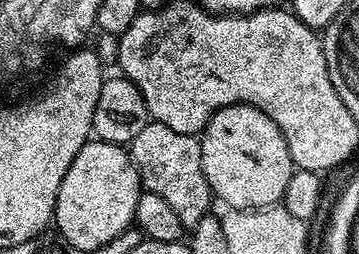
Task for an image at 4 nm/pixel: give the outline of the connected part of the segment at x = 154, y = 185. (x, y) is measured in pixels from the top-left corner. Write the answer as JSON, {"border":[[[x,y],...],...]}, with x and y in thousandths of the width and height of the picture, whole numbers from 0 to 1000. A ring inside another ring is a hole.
{"border":[[[418,480],[396,496],[384,543],[368,551],[362,610],[390,689],[398,752],[454,780],[485,843],[496,843],[496,874],[507,874],[513,902],[552,890],[552,874],[593,831],[591,740],[574,717],[574,685],[563,685],[563,591],[546,535],[496,528],[496,512],[474,512],[474,496]]]}

